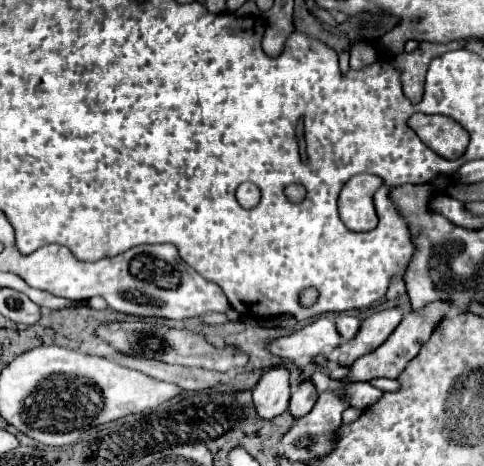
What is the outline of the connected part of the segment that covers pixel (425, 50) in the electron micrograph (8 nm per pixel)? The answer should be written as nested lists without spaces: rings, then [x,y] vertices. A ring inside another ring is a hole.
[[[458,39],[446,45],[438,45],[438,43],[420,43],[416,51],[412,53],[404,53],[404,55],[394,55],[389,58],[389,62],[400,71],[402,75],[402,85],[404,85],[404,95],[412,101],[418,103],[422,99],[424,93],[424,79],[426,79],[426,71],[428,71],[428,63],[450,51],[450,49],[464,49],[468,45],[466,39]]]

